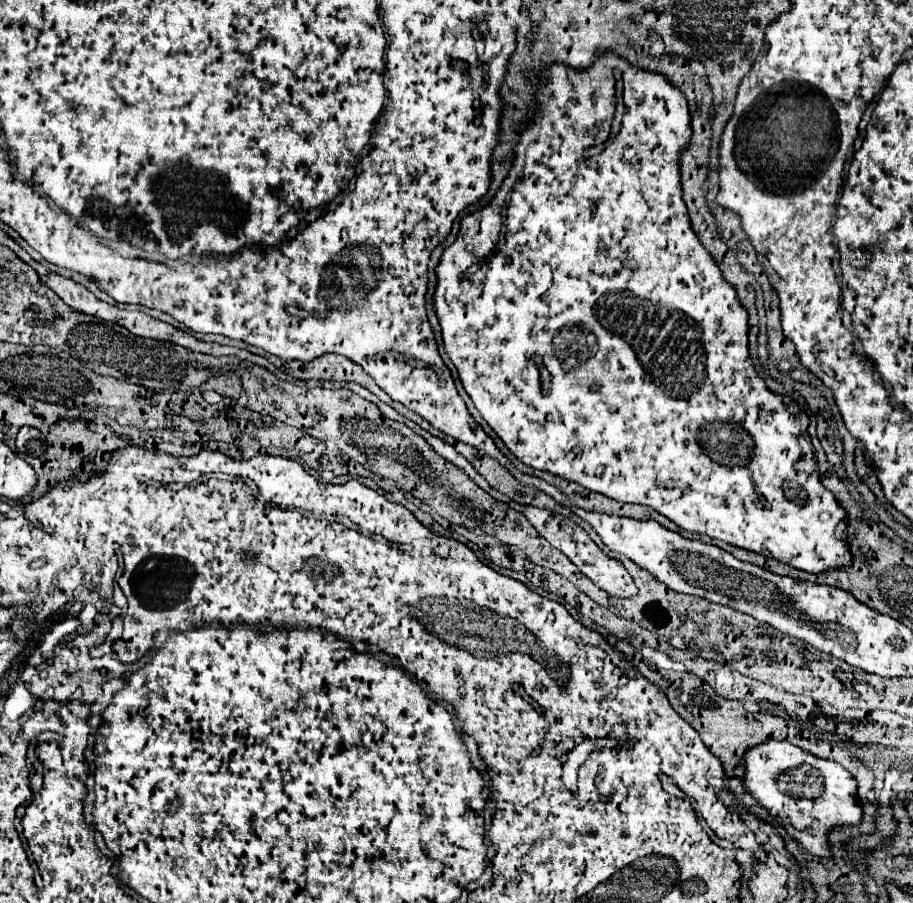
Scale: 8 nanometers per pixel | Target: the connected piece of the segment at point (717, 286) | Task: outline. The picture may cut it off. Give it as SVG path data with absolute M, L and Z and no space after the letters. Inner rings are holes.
M608 53L600 57L588 71L572 71L564 65L544 71L538 111L540 115L536 115L536 123L526 127L522 133L522 141L516 147L514 165L498 189L498 195L488 207L462 219L462 229L456 241L442 253L442 259L436 267L438 287L434 293L434 309L440 319L444 349L458 369L460 381L484 421L524 465L560 475L622 503L648 505L690 533L706 533L712 539L764 553L808 573L820 573L832 567L848 567L848 563L852 563L852 555L846 543L846 511L838 505L834 495L822 487L818 471L804 471L802 467L802 461L812 457L812 445L806 431L808 417L796 401L792 403L774 395L756 375L748 357L748 313L740 307L734 287L724 281L714 259L702 247L690 227L690 219L680 195L678 171L680 151L688 145L692 135L688 103L684 95L674 91L674 87L662 75L636 71L636 67L624 63L618 55ZM616 67L626 67L626 91L620 97L624 113L612 135L612 123L616 119L616 95L612 95L612 79L616 79ZM706 425L712 427L704 431L704 447L708 447L708 451L716 447L716 459L720 459L720 463L714 461L700 443L700 431ZM714 435L716 445L706 443L706 439Z

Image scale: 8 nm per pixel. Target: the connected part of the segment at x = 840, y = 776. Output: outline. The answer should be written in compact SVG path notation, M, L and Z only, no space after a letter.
M768 739L744 751L744 763L746 769L742 783L746 793L812 855L830 857L832 853L826 833L832 827L856 825L862 819L856 781L842 765L834 761L824 761L788 741Z

